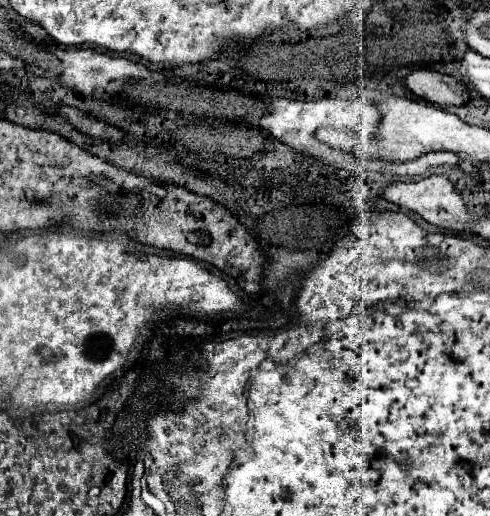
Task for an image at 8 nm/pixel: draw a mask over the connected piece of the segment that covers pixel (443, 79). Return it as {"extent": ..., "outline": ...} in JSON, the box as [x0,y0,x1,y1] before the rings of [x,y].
{"extent":[404,68,468,106],"outline":[[[414,68],[404,78],[404,82],[410,92],[414,92],[418,98],[432,104],[460,106],[460,104],[466,104],[468,100],[466,86],[460,80],[428,68]]]}

